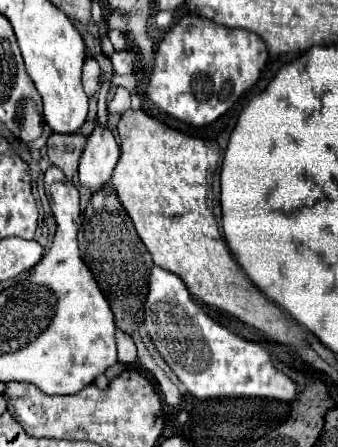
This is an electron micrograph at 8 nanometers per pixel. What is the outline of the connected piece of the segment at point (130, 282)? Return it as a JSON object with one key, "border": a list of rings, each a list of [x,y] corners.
{"border":[[[108,183],[100,193],[92,193],[90,207],[84,213],[80,231],[78,231],[78,245],[80,245],[80,255],[86,267],[92,271],[94,279],[98,281],[98,287],[102,289],[104,297],[110,303],[110,309],[114,313],[116,327],[122,329],[124,333],[132,335],[138,347],[138,359],[140,363],[152,371],[152,375],[158,379],[160,389],[164,393],[164,399],[168,405],[176,407],[180,403],[180,393],[178,387],[166,377],[166,373],[154,363],[146,347],[142,345],[138,337],[138,327],[142,325],[142,313],[144,313],[144,301],[148,295],[148,273],[152,269],[152,257],[144,249],[144,243],[140,241],[132,221],[124,213],[124,207],[120,201],[116,201],[116,191]]]}

